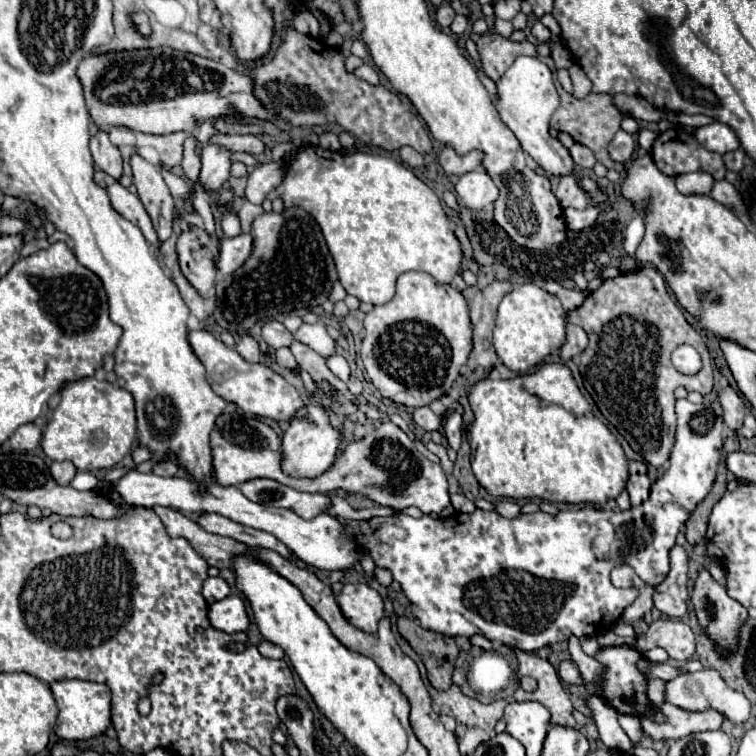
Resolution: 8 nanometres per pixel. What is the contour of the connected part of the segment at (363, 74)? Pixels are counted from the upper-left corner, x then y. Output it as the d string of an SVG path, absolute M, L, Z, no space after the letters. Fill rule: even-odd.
M363 63L361 67L357 67L357 69L355 69L355 75L357 75L359 79L371 83L371 85L377 85L377 83L379 83L379 77L377 77L375 69L373 69L371 65L367 65L367 63Z

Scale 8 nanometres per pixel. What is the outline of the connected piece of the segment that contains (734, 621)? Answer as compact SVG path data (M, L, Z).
M701 571L691 595L695 613L707 635L717 641L719 651L727 655L735 649L737 629L747 619L747 609L731 599L723 585L719 585L709 571Z

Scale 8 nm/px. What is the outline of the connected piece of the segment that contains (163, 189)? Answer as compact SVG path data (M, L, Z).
M131 155L131 169L137 195L153 221L159 241L165 241L171 235L175 219L175 199L171 197L169 187L163 181L159 169L145 161L141 155Z

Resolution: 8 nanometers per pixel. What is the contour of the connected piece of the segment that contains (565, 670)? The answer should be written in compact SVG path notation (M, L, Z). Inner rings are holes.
M563 661L561 663L561 667L559 667L559 677L563 679L563 681L567 681L567 683L583 683L583 679L581 679L581 675L579 675L579 669L577 669L577 665L573 663L573 661Z

